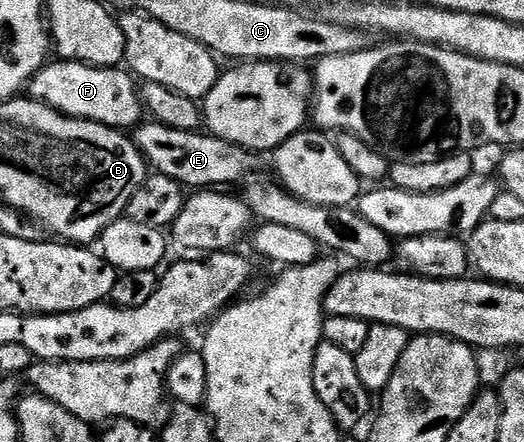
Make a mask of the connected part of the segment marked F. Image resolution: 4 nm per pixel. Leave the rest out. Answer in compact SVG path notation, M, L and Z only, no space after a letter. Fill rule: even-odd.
M49 61L29 80L27 95L37 103L45 103L71 119L86 119L108 127L133 129L143 119L138 80L121 67L92 67L86 63Z

